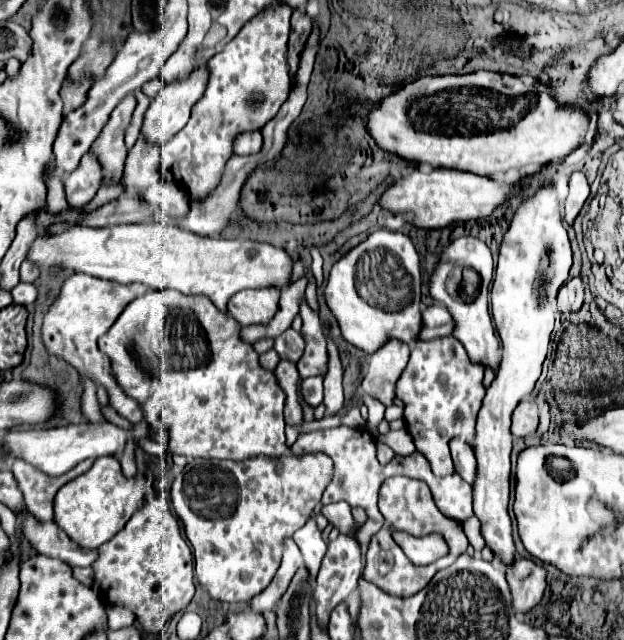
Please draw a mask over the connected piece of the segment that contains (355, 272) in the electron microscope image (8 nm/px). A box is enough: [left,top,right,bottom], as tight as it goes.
[324,230,422,354]

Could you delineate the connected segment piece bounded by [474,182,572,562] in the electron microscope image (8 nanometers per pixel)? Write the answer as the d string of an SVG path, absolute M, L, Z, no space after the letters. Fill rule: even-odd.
M544 184L534 194L526 196L504 234L500 244L498 264L490 290L492 318L502 342L502 360L498 374L486 390L482 408L478 412L474 454L478 458L478 482L474 482L474 514L482 522L482 534L490 544L494 556L500 562L510 562L516 556L512 542L512 526L508 516L508 494L510 494L510 414L518 402L534 390L536 380L542 372L542 362L548 354L554 330L554 302L560 286L568 280L572 266L572 250L566 228L562 226L558 194L554 184ZM546 274L548 296L540 298L538 282Z

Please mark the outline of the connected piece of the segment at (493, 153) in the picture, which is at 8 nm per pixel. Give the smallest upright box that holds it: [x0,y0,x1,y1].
[366,70,588,176]

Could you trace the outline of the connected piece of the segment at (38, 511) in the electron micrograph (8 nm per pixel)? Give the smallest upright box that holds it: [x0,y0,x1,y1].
[20,458,94,522]

